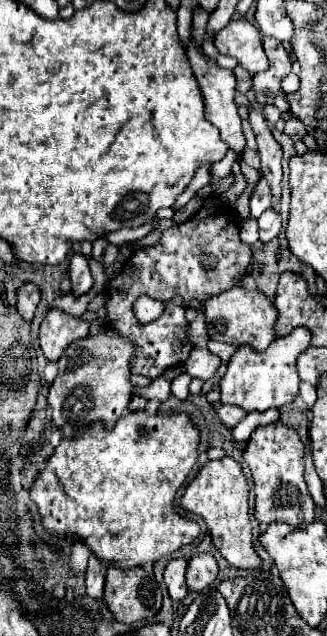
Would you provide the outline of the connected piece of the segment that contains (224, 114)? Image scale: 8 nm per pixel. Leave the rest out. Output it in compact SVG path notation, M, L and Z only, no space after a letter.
M194 42L188 44L188 60L190 60L194 78L198 80L198 86L200 86L202 98L204 98L204 114L206 114L206 118L220 130L220 136L222 136L222 140L230 146L230 150L234 150L238 156L242 156L244 146L246 146L246 140L244 140L242 126L240 126L242 118L238 116L238 106L236 106L236 102L234 102L236 78L234 78L232 70L222 70L222 68L218 68L212 60L208 60L206 56L200 54L200 50L196 48Z

